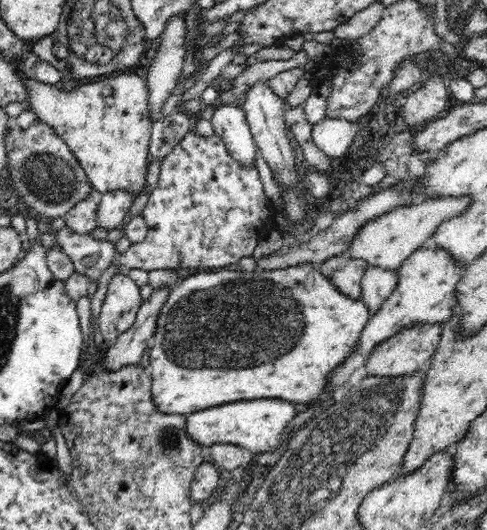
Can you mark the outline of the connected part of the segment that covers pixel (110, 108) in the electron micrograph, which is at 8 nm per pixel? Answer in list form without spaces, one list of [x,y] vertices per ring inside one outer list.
[[[17,70],[17,72],[19,72],[21,78],[23,78],[24,86],[28,90],[29,109],[31,109],[37,115],[35,121],[43,121],[48,126],[54,128],[54,132],[69,146],[69,149],[73,152],[73,155],[81,164],[81,167],[88,175],[89,181],[95,190],[100,191],[102,194],[117,189],[122,189],[123,191],[132,191],[132,193],[140,193],[143,191],[145,187],[145,177],[147,175],[148,156],[150,155],[150,137],[152,132],[152,123],[148,117],[148,98],[150,97],[150,94],[146,84],[146,79],[142,79],[138,74],[122,74],[114,76],[112,79],[105,79],[99,82],[83,84],[77,89],[64,92],[64,81],[62,81],[62,91],[60,91],[55,84],[40,82],[32,76],[27,77],[26,75],[23,75],[19,70]]]

